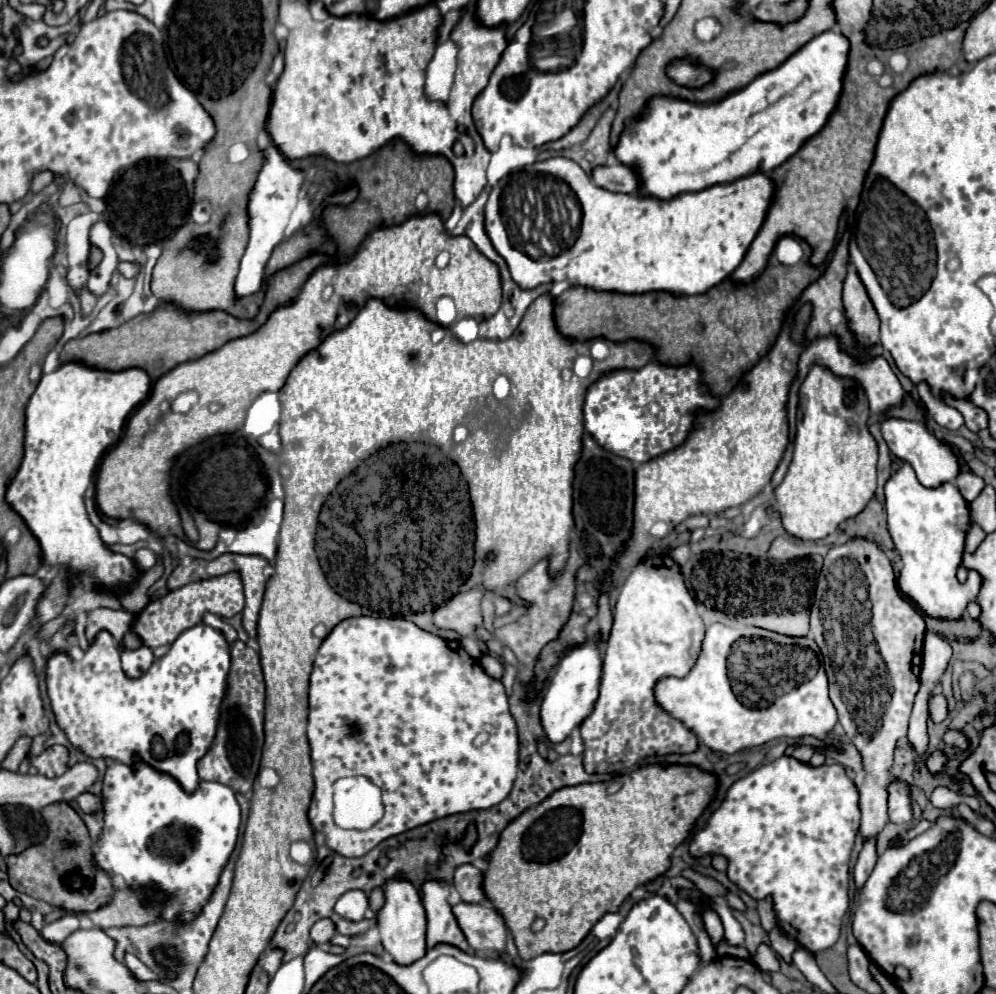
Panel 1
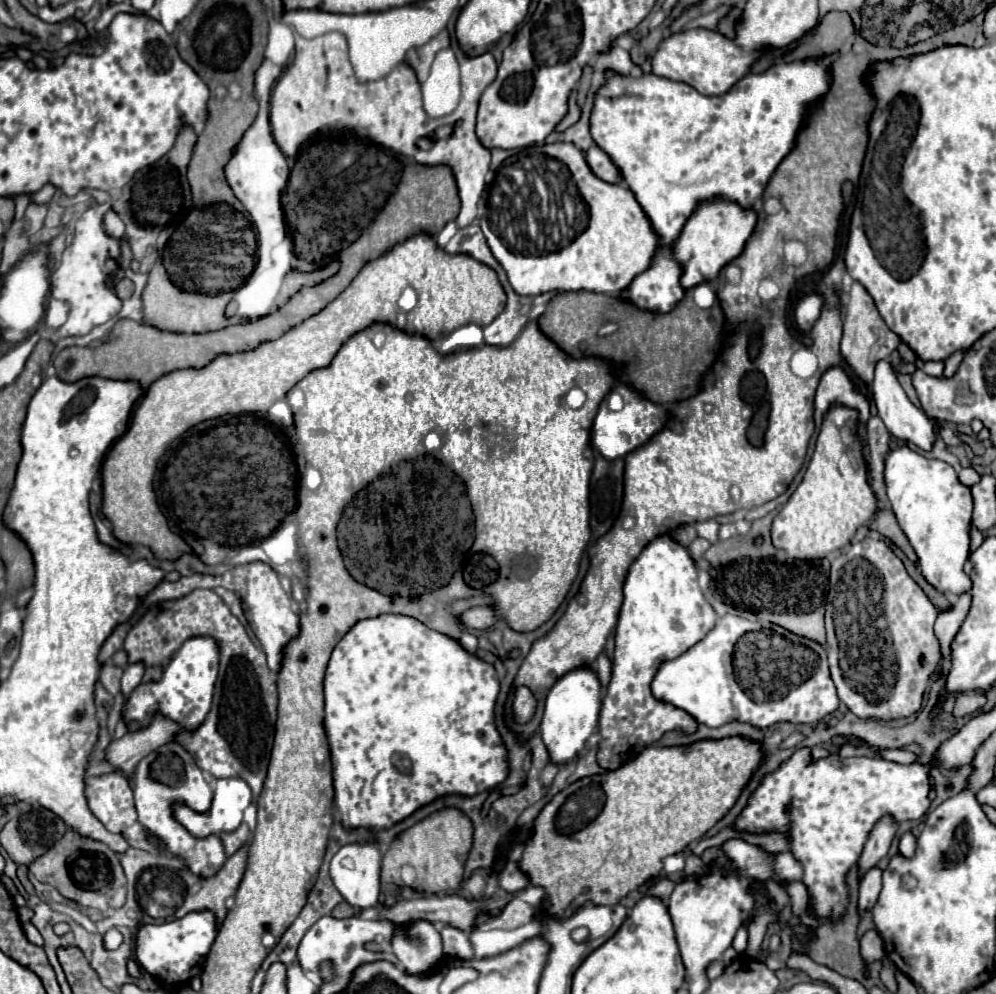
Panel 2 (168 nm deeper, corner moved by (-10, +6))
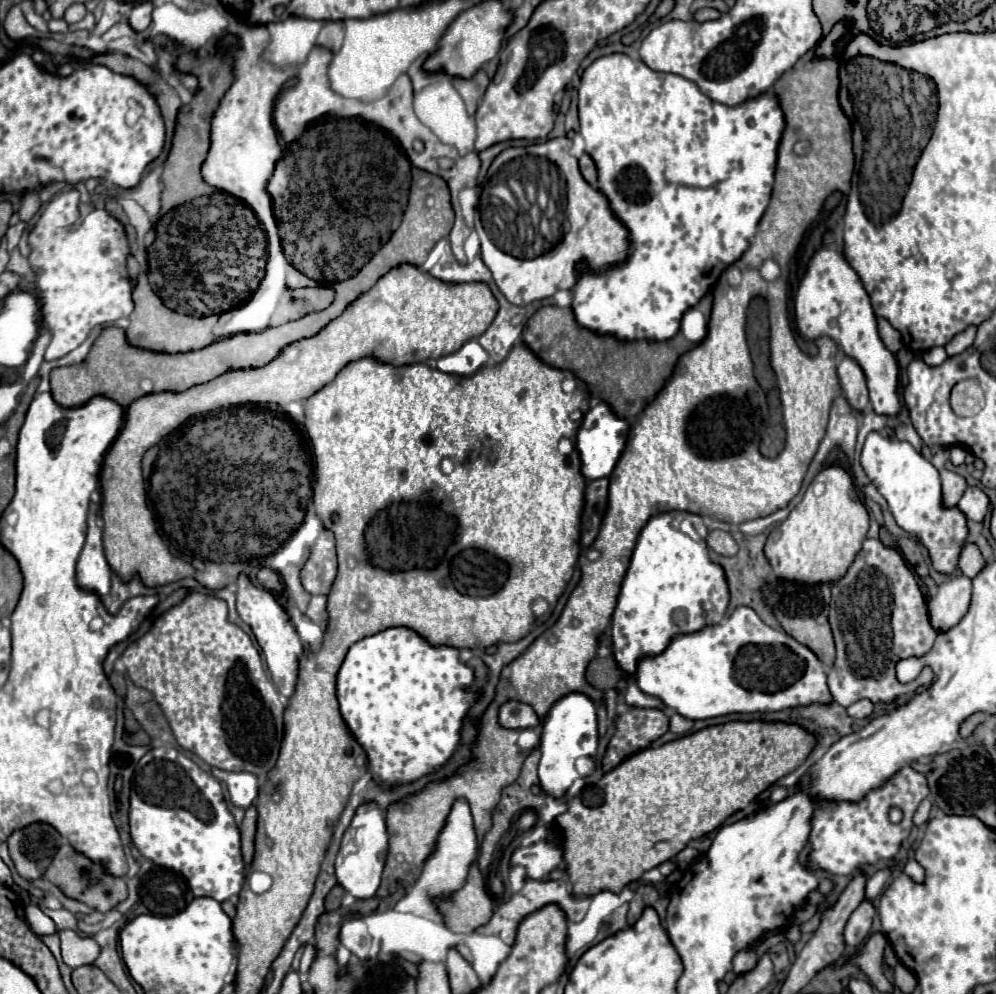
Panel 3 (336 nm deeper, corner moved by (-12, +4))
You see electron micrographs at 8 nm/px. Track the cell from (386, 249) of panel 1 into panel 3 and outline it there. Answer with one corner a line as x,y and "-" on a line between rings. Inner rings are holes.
400,263
382,275
376,285
364,291
356,301
352,301
340,317
332,319
314,337
284,347
268,365
254,369
230,369
208,383
180,393
162,391
136,399
126,411
124,427
112,443
100,475
104,497
104,551
108,563
112,563
112,569
122,579
128,581
136,571
142,581
152,587
182,577
194,577
212,591
228,585
228,579
234,575
226,573
222,563
208,561
206,569
198,573
190,563
174,557
162,541
154,514
148,508
142,455
158,445
170,431
178,429
186,419
216,409
244,404
277,405
283,414
289,414
288,417
296,421
292,417
296,405
314,395
320,387
328,385
346,363
374,355
386,363
406,365
448,355
458,351
464,341
480,337
490,327
496,311
498,301
486,283
444,283
412,263

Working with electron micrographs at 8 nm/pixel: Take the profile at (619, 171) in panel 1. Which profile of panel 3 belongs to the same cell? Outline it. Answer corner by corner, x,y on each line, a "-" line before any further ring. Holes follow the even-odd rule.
584,153
584,155
580,157
580,171
582,171
582,177
584,177
592,187
598,185
598,171
596,171
594,159
592,159
588,153

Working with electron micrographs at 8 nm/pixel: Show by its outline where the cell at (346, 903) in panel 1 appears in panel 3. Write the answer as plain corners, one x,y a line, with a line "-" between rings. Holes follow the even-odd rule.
362,805
356,809
356,815
342,837
342,847
336,857
336,879
338,885
344,887
356,899
370,899
378,891
378,883
382,877
384,861
388,851
388,833
384,813
374,805

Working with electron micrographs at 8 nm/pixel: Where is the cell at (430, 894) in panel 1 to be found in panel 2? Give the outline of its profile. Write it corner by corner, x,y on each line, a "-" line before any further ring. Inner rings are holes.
440,927
442,943
444,943
444,955
446,957
456,957
462,961
470,961
474,957
472,945
464,931
454,929
454,927

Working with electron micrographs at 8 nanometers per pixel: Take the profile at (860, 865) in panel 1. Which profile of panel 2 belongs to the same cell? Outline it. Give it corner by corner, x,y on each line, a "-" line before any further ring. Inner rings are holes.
874,867
860,881
860,893
858,893
858,913
860,915
864,911
870,911
876,905
880,889
882,889
882,871

